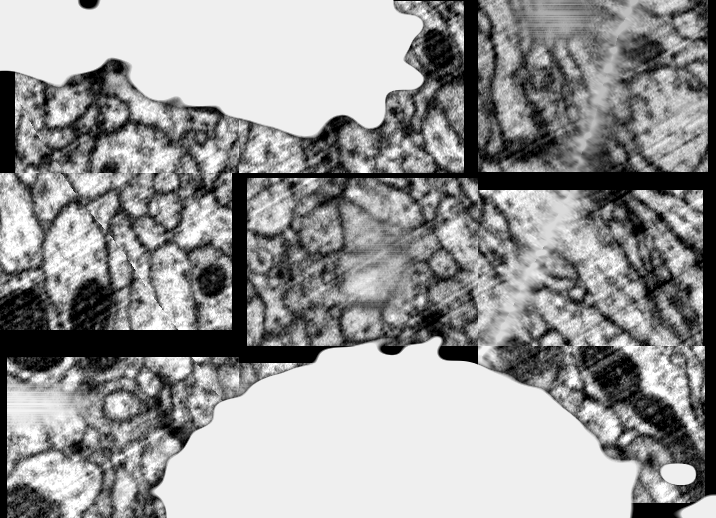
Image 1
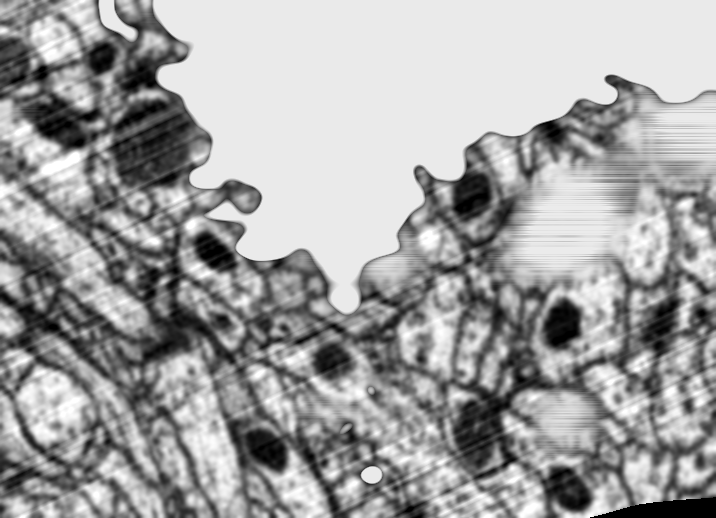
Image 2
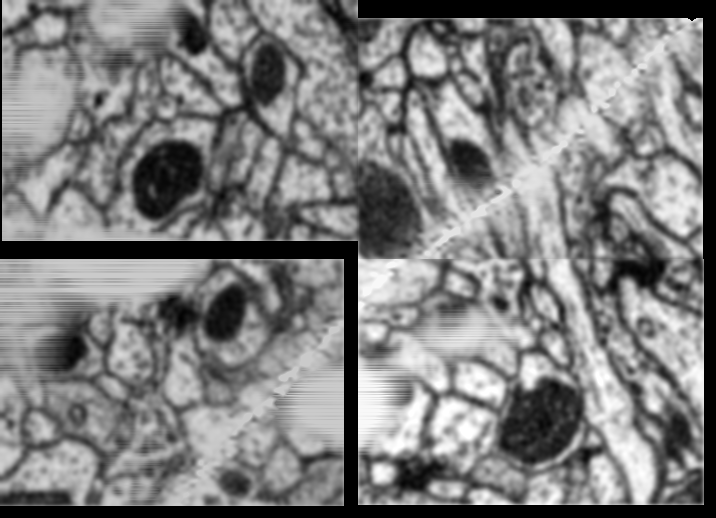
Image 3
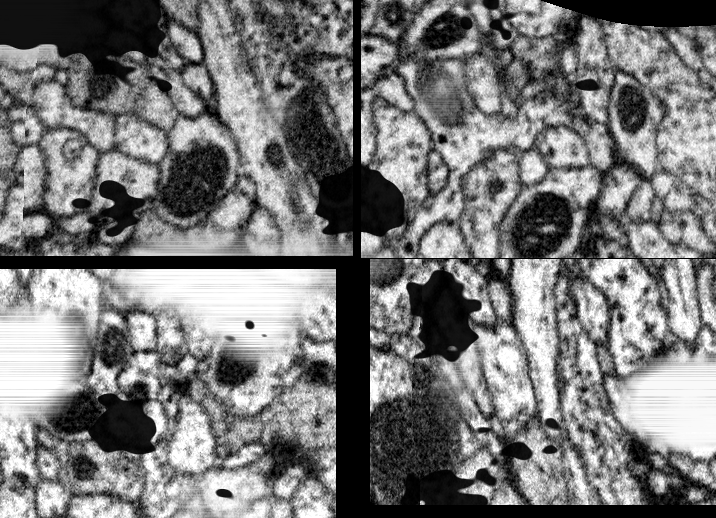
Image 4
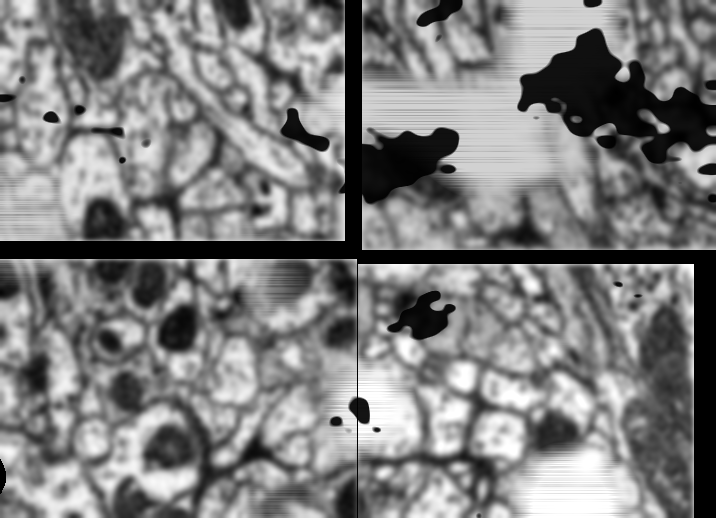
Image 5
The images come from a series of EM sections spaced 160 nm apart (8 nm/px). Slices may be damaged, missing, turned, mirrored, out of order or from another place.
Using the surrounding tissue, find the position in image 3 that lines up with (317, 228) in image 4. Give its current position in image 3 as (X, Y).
(655, 479)

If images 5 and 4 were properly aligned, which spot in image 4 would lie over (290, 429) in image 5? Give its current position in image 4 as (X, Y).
(246, 498)

